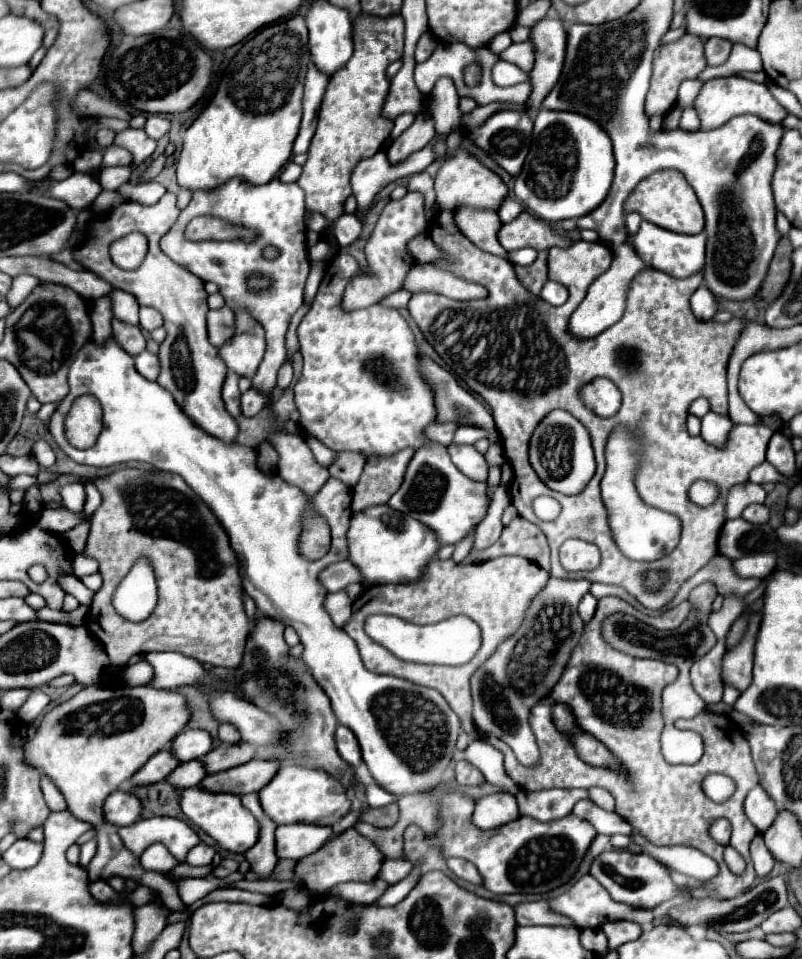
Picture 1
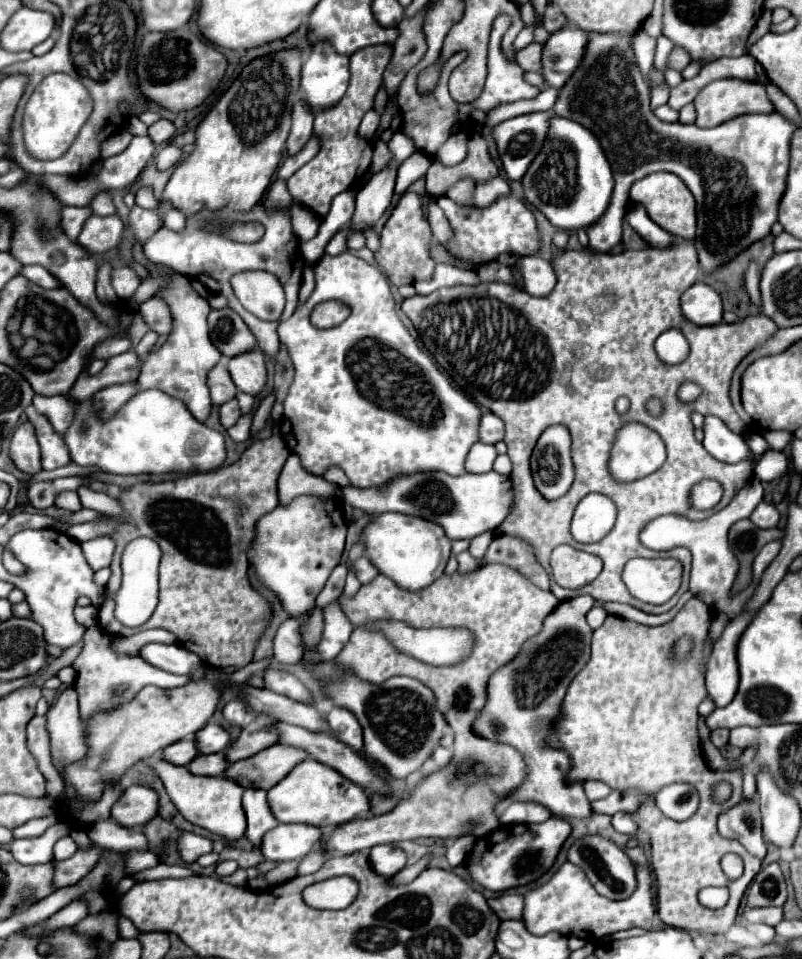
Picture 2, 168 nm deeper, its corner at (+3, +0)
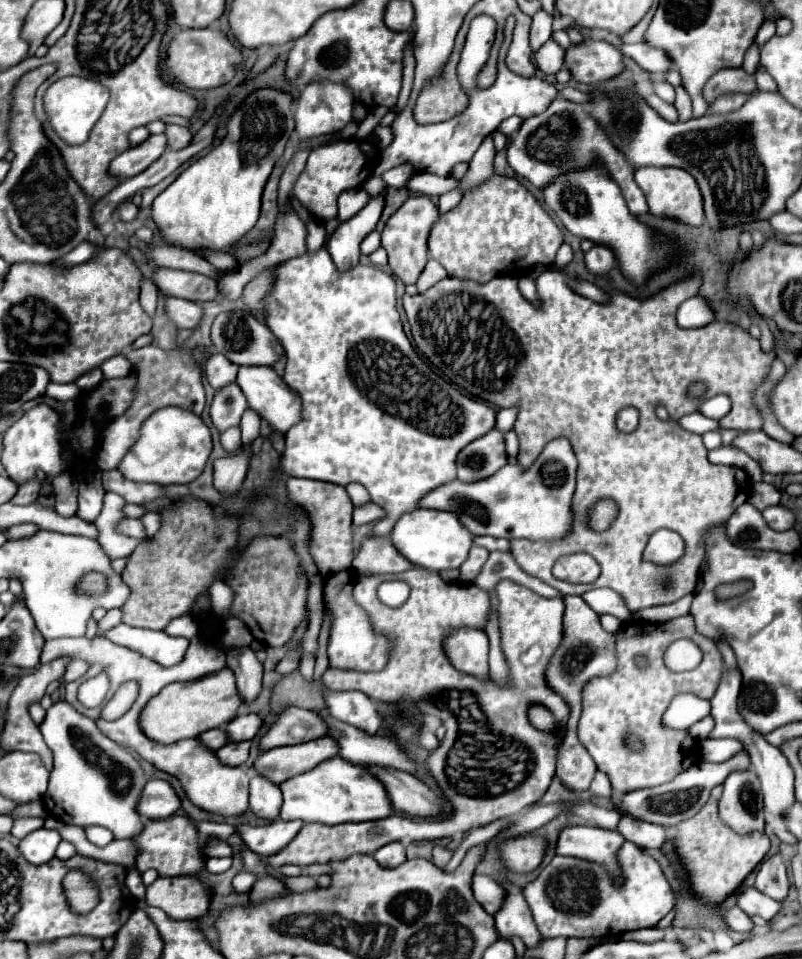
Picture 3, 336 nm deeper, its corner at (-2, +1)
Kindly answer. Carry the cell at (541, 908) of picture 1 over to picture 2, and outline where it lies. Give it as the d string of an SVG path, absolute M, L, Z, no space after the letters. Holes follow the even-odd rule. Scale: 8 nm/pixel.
M502 895L498 899L490 899L488 905L496 911L500 919L524 919L524 897L522 895Z

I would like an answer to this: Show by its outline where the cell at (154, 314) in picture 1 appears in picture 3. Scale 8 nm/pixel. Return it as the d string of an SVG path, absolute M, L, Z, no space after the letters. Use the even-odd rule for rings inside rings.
M167 298L167 314L177 328L195 328L203 318L203 308L197 302L183 298Z

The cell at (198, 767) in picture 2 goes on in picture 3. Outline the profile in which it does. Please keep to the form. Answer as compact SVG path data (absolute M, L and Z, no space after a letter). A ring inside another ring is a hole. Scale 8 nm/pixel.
M229 742L217 750L217 758L221 758L221 762L227 766L241 766L249 758L249 748L251 742Z

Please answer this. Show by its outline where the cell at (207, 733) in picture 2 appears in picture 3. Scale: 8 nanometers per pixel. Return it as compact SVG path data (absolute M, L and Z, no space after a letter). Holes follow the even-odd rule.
M245 714L245 716L237 716L235 720L231 720L225 732L229 734L233 742L243 742L243 740L253 740L255 734L261 730L261 726L263 726L261 714Z

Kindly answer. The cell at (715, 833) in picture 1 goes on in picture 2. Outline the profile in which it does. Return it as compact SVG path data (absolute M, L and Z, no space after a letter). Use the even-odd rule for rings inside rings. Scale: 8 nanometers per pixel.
M758 799L740 801L738 807L732 807L730 811L722 813L718 817L718 833L722 837L738 839L746 847L746 851L752 853L754 857L758 859L766 857L766 843L762 839Z

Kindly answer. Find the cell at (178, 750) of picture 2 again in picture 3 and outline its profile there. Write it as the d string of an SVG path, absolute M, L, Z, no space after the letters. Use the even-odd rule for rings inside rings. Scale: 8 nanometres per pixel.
M213 728L213 730L203 732L203 734L199 736L199 740L201 740L207 748L211 748L213 752L215 752L215 750L219 750L221 746L225 746L225 744L229 742L227 734L225 734L221 728Z

